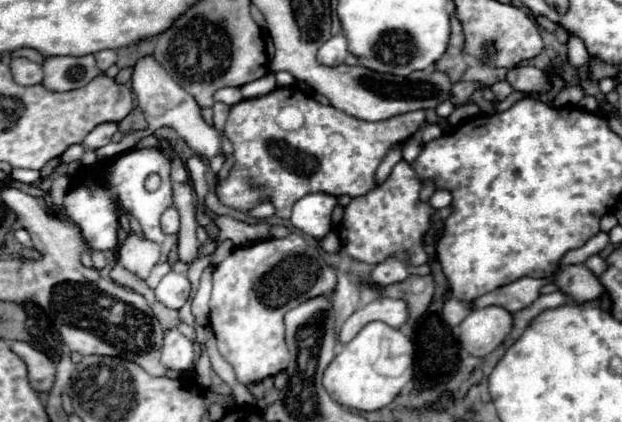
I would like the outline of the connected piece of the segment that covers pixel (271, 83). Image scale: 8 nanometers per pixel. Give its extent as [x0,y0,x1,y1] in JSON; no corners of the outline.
[244,73,276,99]

